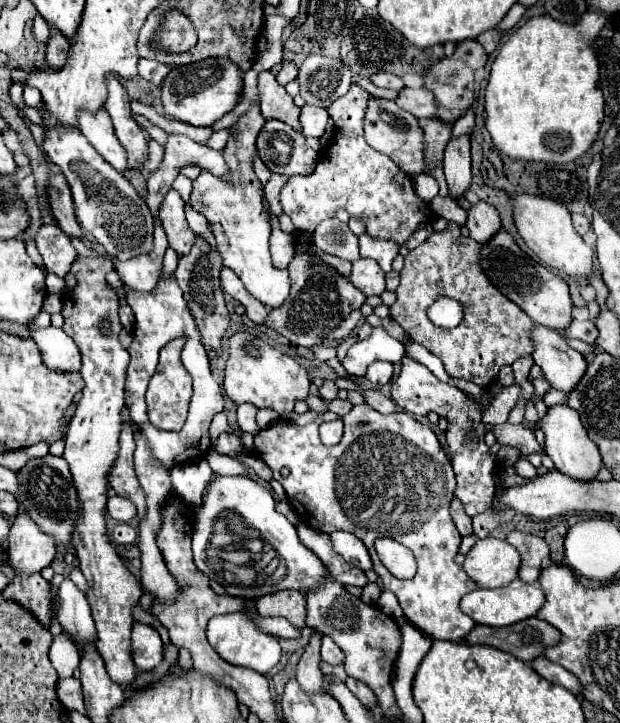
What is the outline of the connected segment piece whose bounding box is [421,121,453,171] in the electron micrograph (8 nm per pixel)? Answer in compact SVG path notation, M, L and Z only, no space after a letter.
M421 121L421 127L425 131L425 155L427 155L427 171L429 171L433 161L443 159L443 149L445 149L445 143L451 139L453 123Z

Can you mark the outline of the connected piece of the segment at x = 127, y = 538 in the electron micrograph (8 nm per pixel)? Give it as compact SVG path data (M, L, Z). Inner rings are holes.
M119 523L119 525L115 525L115 529L111 531L109 537L111 537L111 543L115 543L115 545L133 545L137 531L129 523Z

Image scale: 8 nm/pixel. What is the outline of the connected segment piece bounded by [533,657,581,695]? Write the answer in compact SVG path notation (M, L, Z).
M539 657L539 659L533 661L533 669L535 669L541 677L545 677L547 681L565 687L565 689L571 691L573 695L579 695L579 693L581 693L579 679L575 679L565 667L555 665L555 663L551 663L549 659L545 659L545 657Z

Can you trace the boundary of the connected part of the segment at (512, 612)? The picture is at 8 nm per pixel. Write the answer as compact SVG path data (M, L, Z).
M515 579L503 589L477 589L477 591L467 593L461 599L461 611L467 613L479 625L507 627L527 617L535 617L537 611L543 607L543 603L545 603L545 595L537 583L529 585L529 583L523 583L521 579Z

